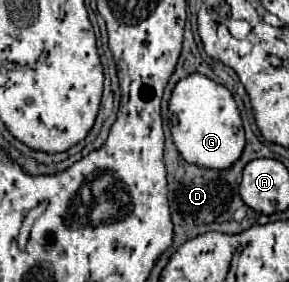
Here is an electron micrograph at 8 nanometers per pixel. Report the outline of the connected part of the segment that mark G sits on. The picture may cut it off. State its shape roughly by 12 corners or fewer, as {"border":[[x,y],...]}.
{"border":[[202,73],[170,97],[188,163],[228,169],[244,127],[232,93]]}

